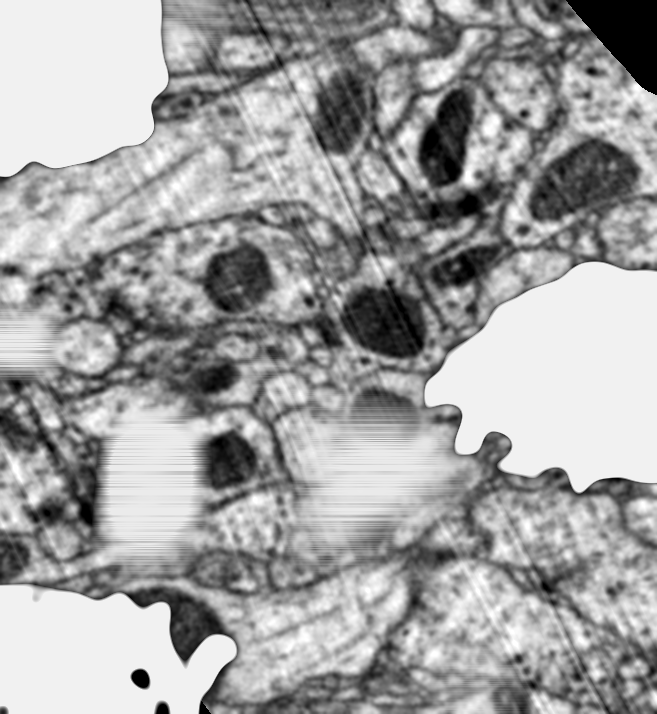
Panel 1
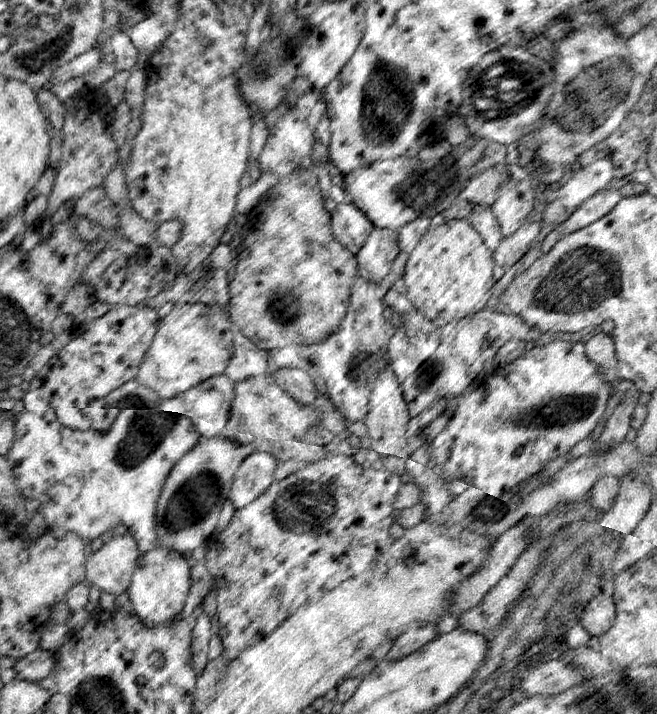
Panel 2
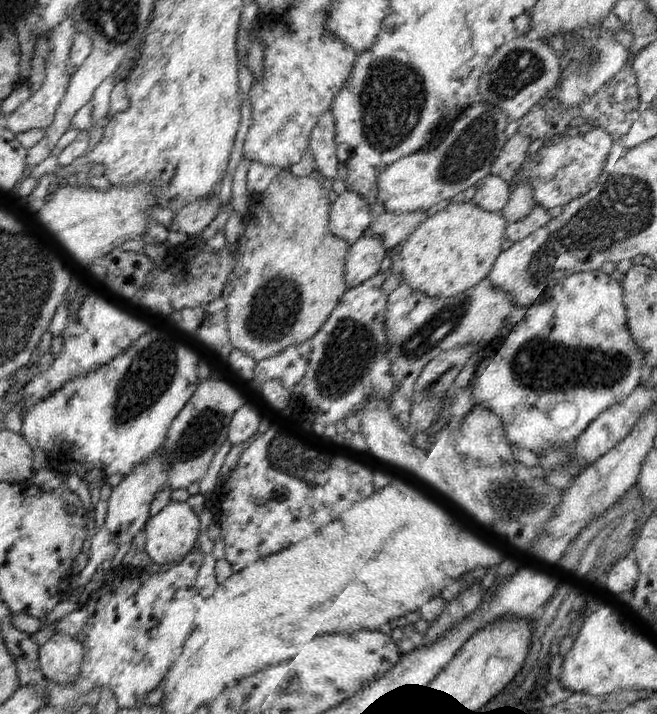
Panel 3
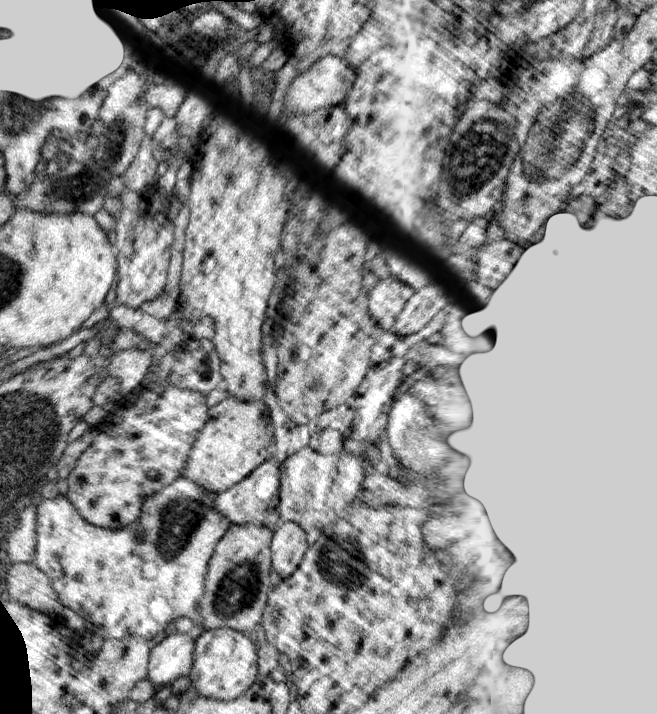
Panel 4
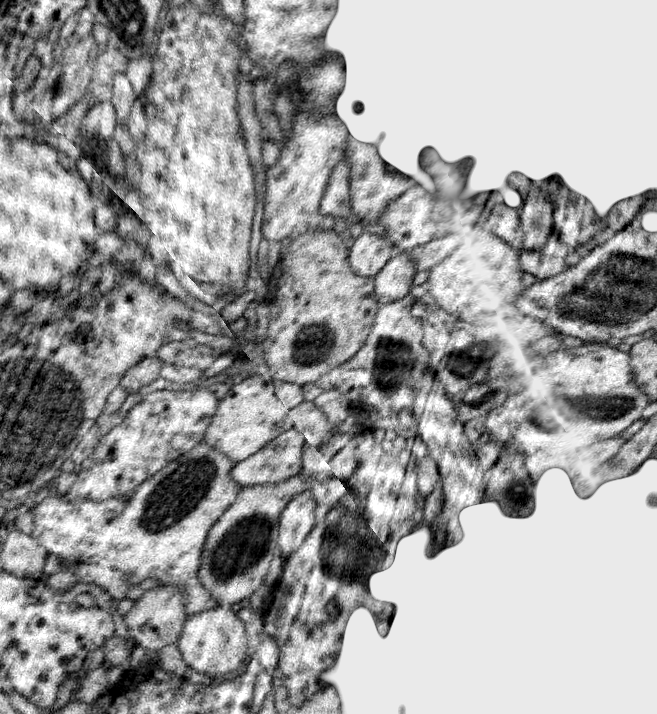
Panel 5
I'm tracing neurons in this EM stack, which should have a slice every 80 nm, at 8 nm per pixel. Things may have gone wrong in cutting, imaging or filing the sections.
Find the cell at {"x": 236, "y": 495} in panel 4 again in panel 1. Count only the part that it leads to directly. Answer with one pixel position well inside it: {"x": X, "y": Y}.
{"x": 285, "y": 389}

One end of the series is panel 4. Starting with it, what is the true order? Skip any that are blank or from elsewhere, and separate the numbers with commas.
4, 2, 5, 3, 1

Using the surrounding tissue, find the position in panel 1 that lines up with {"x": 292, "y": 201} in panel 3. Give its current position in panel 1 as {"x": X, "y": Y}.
{"x": 459, "y": 469}

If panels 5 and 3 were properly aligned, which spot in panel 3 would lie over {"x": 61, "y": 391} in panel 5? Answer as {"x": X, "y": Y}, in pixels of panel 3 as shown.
{"x": 33, "y": 252}

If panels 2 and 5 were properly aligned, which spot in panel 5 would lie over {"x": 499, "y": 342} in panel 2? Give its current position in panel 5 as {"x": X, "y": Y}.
{"x": 531, "y": 337}

